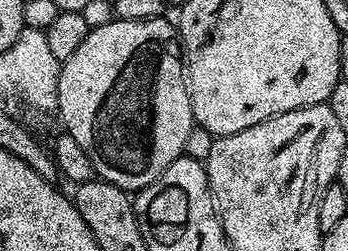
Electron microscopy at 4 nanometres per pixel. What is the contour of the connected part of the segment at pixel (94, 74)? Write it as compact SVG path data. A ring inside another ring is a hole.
M113 18L112 23L104 23L101 27L93 26L89 30L88 36L74 49L74 53L69 59L63 60L60 68L60 80L58 81L58 116L64 122L63 130L82 149L86 149L86 157L94 165L97 176L105 179L107 183L118 185L122 190L129 193L141 191L146 185L150 185L155 179L166 170L176 159L184 155L186 137L190 137L190 129L194 126L192 118L192 102L188 96L188 80L186 78L186 63L182 58L182 44L178 38L178 31L175 26L167 23L167 18L147 19L146 21L126 21L125 19Z

